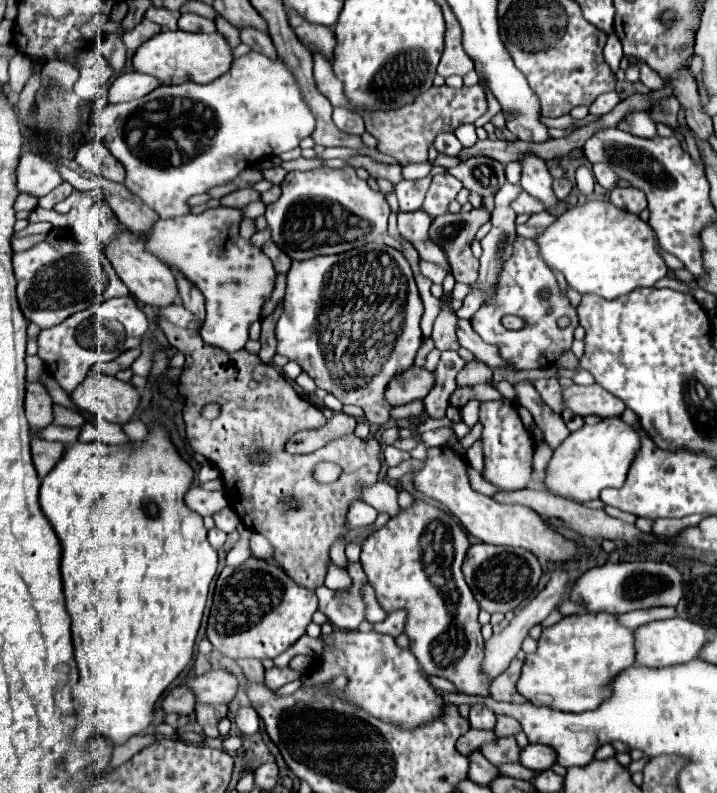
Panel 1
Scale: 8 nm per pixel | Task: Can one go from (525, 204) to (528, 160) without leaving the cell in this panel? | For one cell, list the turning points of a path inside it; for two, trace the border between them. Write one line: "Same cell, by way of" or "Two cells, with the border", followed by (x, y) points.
Two cells, with the border (524, 191), (528, 192), (529, 194), (531, 194), (531, 196), (534, 196), (536, 199), (539, 199), (540, 203), (543, 203), (546, 206), (547, 210)

